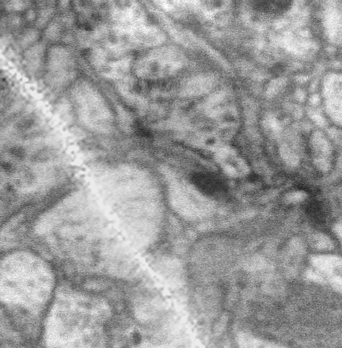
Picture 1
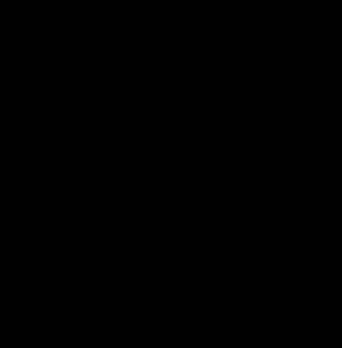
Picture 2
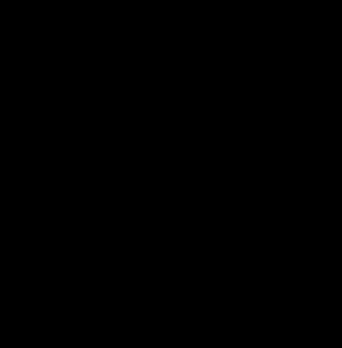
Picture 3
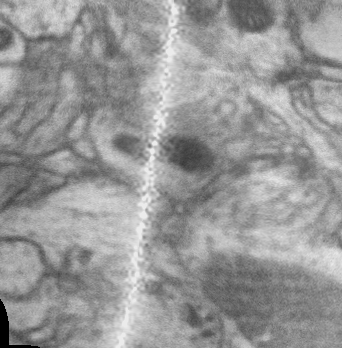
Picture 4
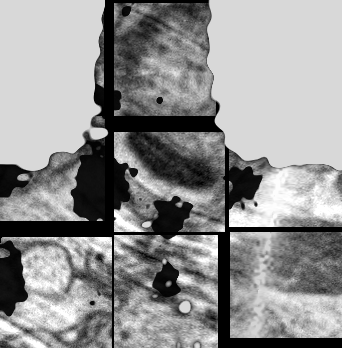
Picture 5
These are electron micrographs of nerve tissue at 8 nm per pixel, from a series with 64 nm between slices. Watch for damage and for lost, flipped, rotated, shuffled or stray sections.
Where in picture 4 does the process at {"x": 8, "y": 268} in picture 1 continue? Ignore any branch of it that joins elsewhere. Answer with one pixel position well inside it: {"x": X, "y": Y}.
{"x": 15, "y": 267}

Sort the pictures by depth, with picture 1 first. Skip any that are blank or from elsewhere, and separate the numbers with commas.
1, 4, 5

